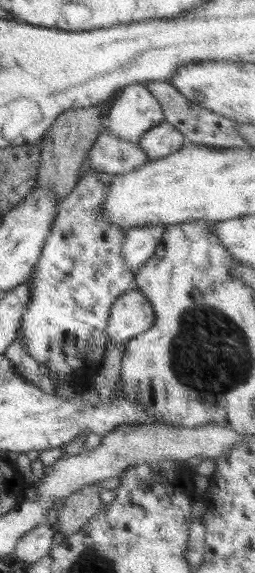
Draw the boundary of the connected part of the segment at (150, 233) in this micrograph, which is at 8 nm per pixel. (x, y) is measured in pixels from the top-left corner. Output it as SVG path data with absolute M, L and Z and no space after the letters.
M139 226L131 227L123 237L121 254L123 262L129 266L135 275L141 270L141 264L145 264L148 258L155 254L155 248L163 237L165 226Z

